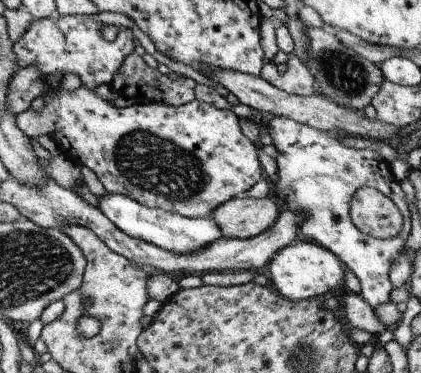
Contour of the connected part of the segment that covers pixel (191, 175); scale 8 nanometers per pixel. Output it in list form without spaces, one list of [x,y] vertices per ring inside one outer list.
[[[83,84],[72,91],[64,89],[61,85],[57,89],[47,87],[43,94],[43,108],[39,110],[38,106],[31,106],[26,111],[20,112],[16,116],[16,125],[29,138],[44,134],[51,136],[56,140],[61,152],[79,165],[85,165],[95,172],[107,193],[121,193],[148,207],[160,208],[170,213],[196,219],[209,217],[211,211],[214,211],[220,204],[237,198],[238,194],[247,192],[254,184],[265,178],[264,168],[258,159],[257,146],[248,137],[245,137],[241,131],[241,126],[239,126],[238,116],[229,109],[219,109],[210,103],[197,101],[197,99],[179,106],[166,105],[165,103],[135,103],[131,106],[117,107],[110,101],[98,97],[94,90],[89,90]]]

